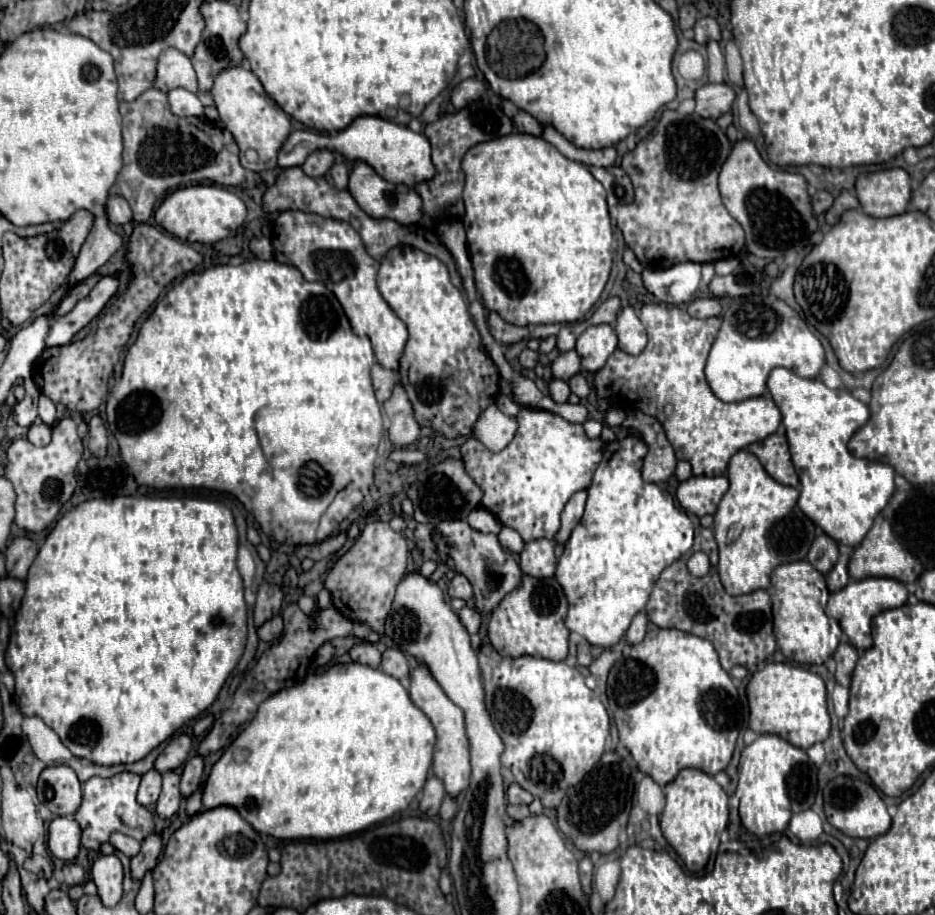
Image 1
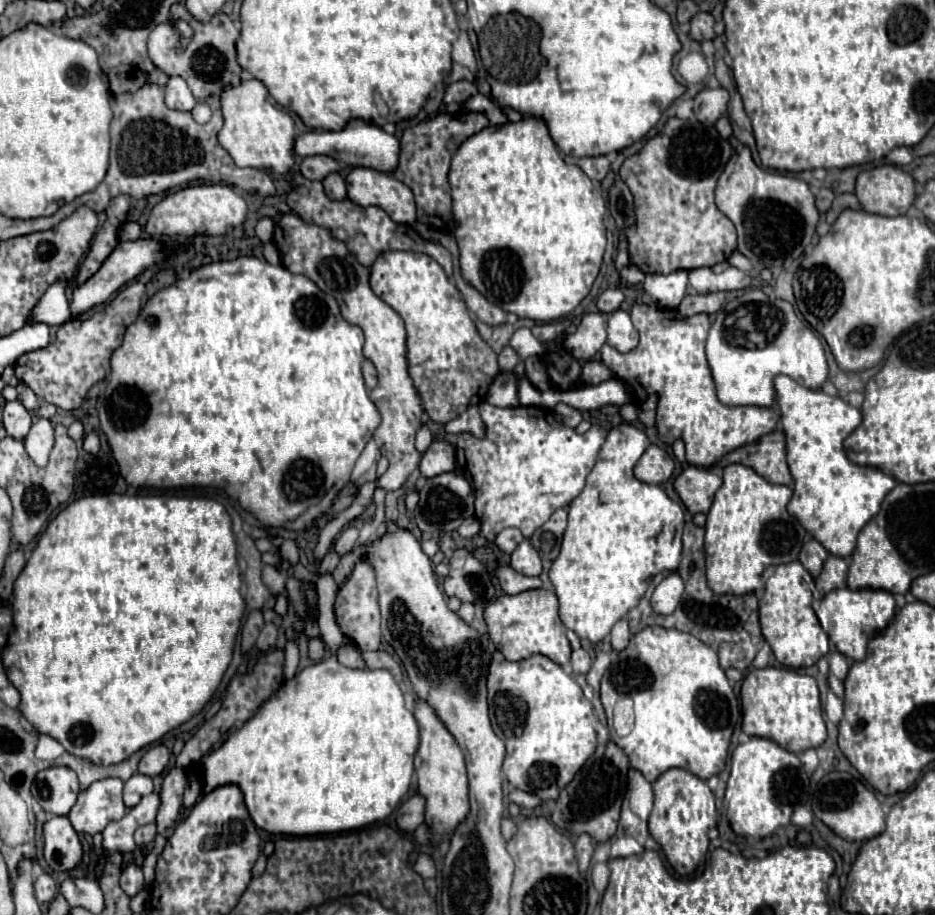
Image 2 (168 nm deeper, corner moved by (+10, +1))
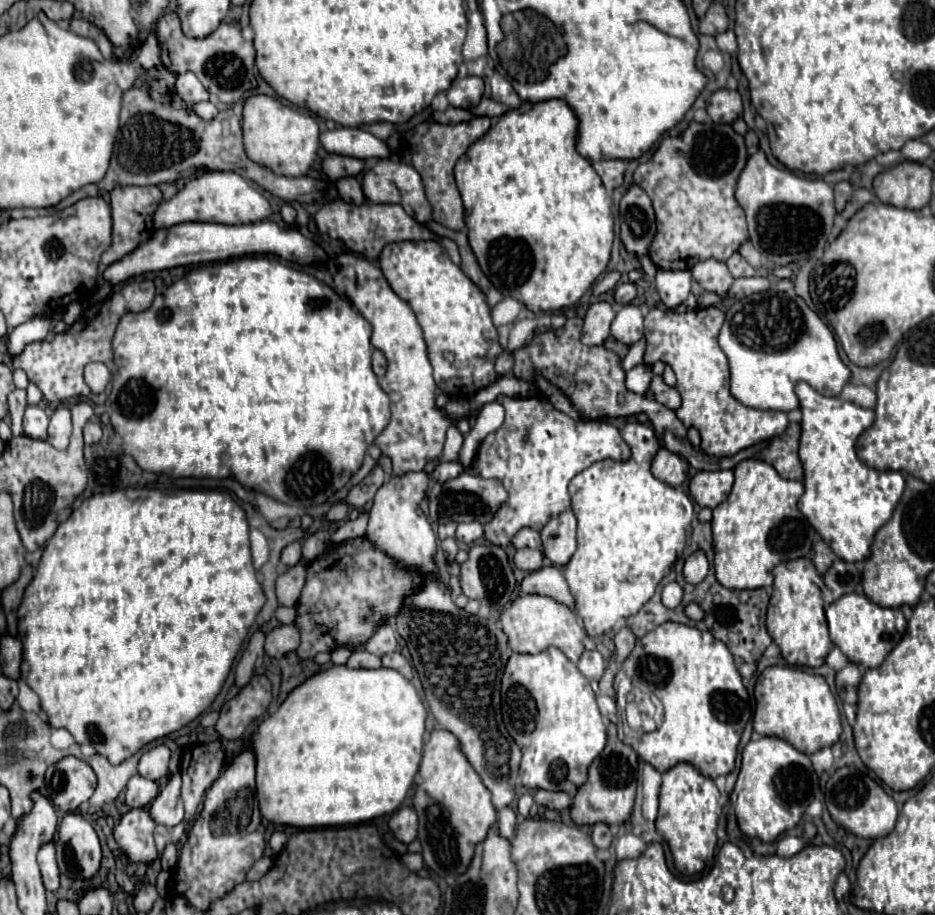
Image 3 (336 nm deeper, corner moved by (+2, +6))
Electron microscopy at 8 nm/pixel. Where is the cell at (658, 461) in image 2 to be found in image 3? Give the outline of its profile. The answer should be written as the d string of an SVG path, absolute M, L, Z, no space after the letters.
M661 447L657 451L657 457L653 459L653 465L651 465L653 475L659 481L665 481L667 485L673 485L673 487L677 487L677 485L681 485L685 481L687 467L689 465L687 465L687 461L681 455L671 453L665 447Z

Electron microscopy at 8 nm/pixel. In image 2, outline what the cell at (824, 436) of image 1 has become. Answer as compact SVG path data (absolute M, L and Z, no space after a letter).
M777 376L775 390L787 436L787 464L795 480L787 510L829 554L849 558L855 550L857 534L879 512L883 498L897 482L877 468L851 464L845 456L843 440L861 424L861 412L857 408L839 396L809 390L789 376Z

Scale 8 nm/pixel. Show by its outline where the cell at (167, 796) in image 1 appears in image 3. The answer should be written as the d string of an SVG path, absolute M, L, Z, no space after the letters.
M147 807L127 811L113 831L115 843L133 863L151 863L157 859L157 849L153 843L155 821Z

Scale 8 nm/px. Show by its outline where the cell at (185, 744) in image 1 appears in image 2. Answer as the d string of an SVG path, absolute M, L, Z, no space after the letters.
M157 744L157 746L149 748L145 752L145 756L141 758L141 762L139 762L139 774L159 776L167 766L169 756L171 756L171 752L163 744Z

